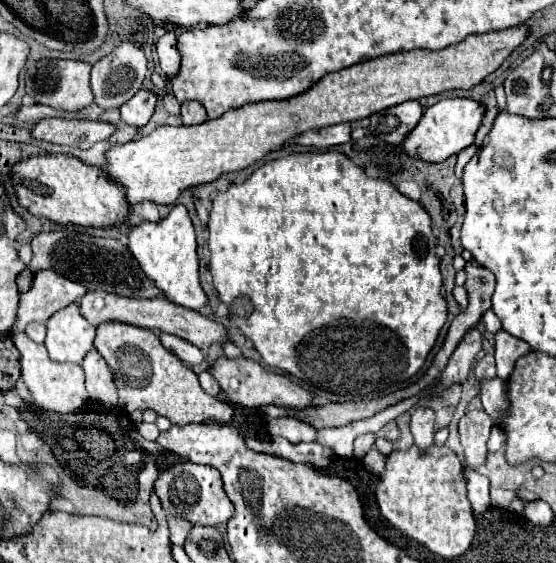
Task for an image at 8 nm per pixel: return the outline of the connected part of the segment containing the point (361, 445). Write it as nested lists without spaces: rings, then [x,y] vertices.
[[[376,434],[358,436],[358,438],[354,440],[354,456],[356,456],[356,458],[362,458],[362,456],[370,450],[370,446],[374,444],[374,440],[376,440]]]

